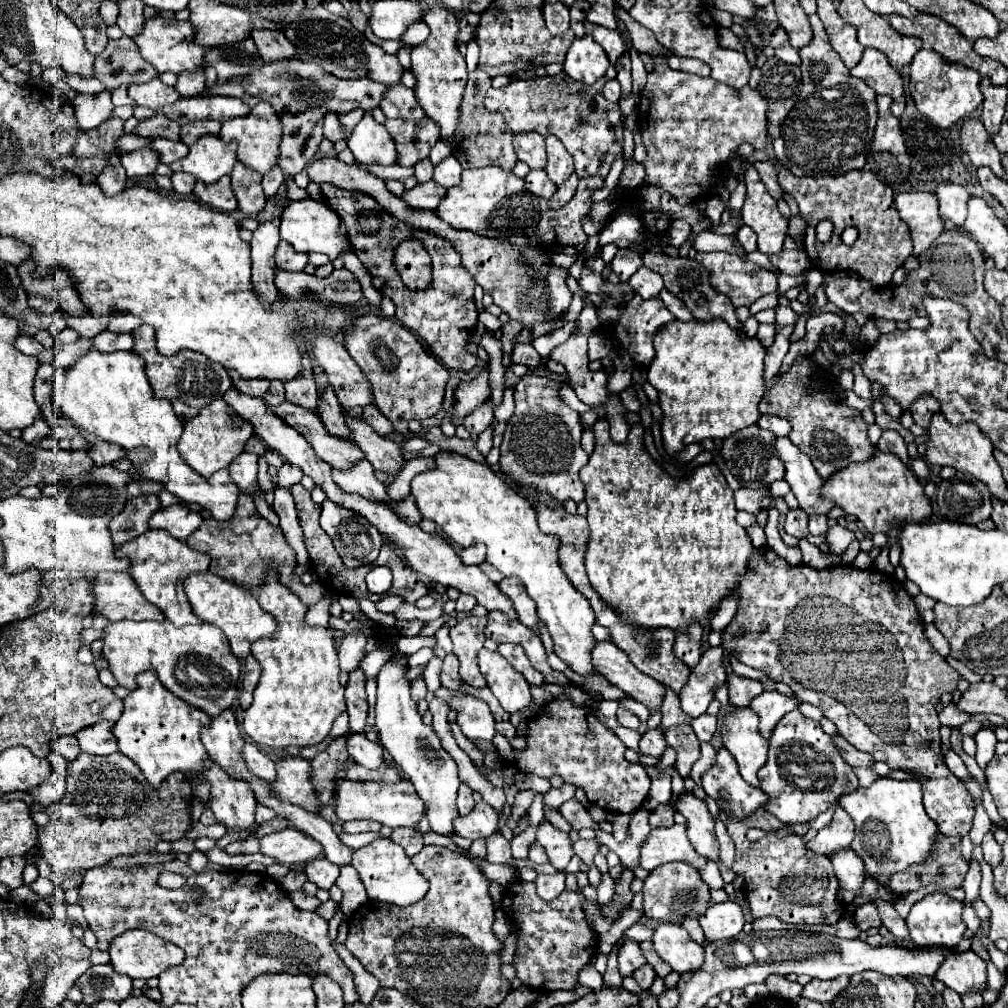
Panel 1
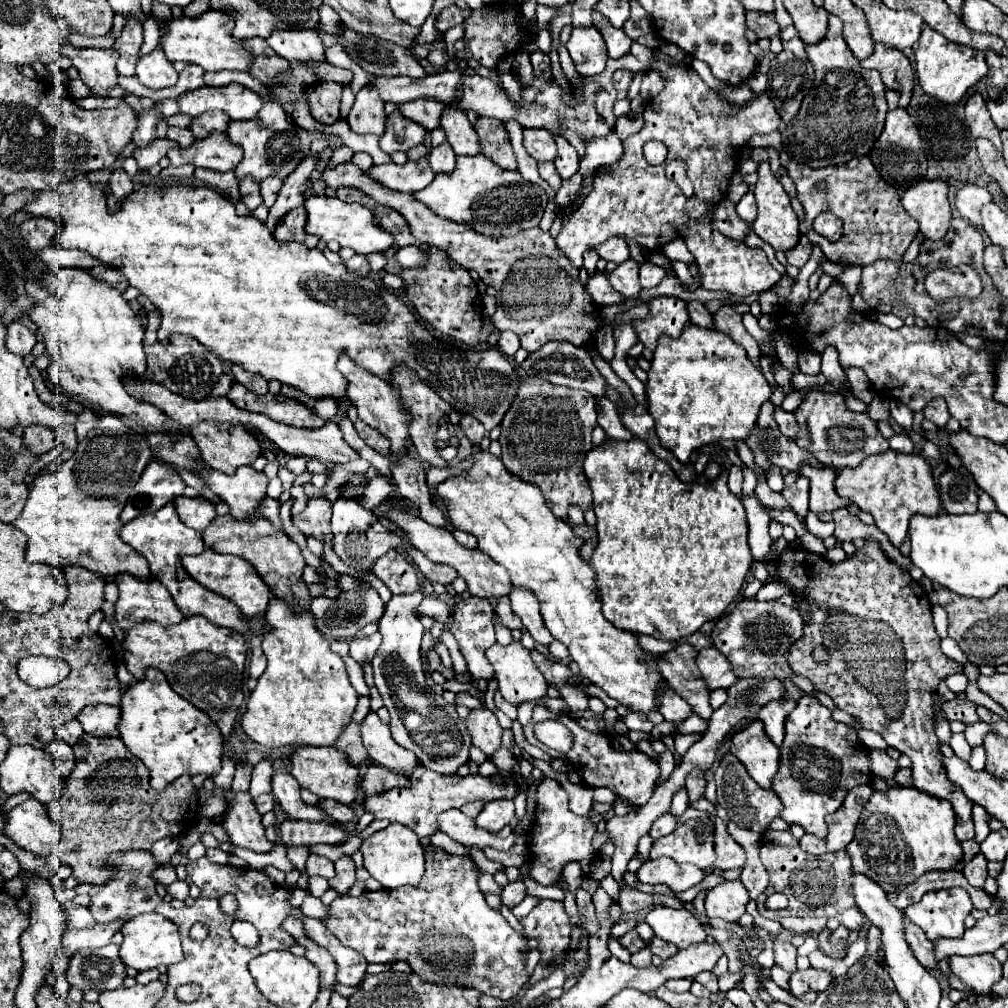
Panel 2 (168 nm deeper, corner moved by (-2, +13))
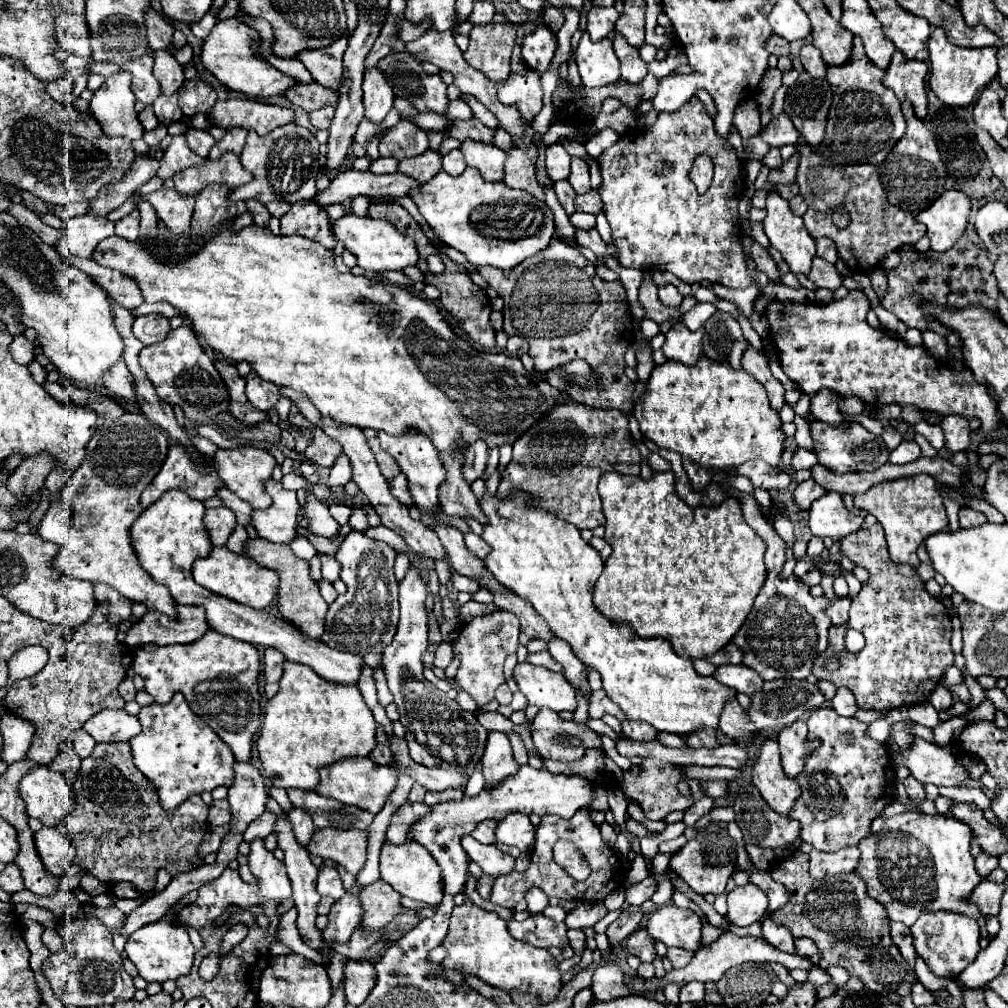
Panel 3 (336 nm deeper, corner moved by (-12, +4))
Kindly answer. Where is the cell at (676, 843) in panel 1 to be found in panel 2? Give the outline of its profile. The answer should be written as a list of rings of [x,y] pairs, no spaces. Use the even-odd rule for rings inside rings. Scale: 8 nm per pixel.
[[[689,820],[677,826],[673,834],[663,836],[653,842],[651,858],[669,856],[677,864],[695,864],[699,868],[711,868],[715,862],[713,850],[715,822],[709,820]]]

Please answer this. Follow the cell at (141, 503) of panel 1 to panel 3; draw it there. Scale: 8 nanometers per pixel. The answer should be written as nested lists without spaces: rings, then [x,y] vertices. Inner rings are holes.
[[[171,445],[161,471],[141,493],[141,509],[147,509],[171,489],[185,491],[189,497],[205,501],[215,495],[217,485],[223,485],[223,481],[217,477],[215,469],[213,473],[197,473],[193,459],[183,449],[177,449],[177,445]]]

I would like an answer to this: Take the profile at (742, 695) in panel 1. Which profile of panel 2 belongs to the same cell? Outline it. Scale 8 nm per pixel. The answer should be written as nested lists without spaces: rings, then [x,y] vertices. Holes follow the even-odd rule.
[[[743,598],[737,606],[723,616],[711,634],[713,646],[727,656],[733,666],[733,672],[739,678],[781,678],[791,680],[793,672],[787,662],[787,654],[791,646],[803,638],[805,620],[795,606],[785,606],[777,600],[759,602],[753,598]]]

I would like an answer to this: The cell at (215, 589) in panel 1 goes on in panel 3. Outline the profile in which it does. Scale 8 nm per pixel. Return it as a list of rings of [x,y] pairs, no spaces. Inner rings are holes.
[[[213,547],[209,557],[197,559],[193,563],[193,579],[201,587],[205,587],[205,589],[209,589],[209,591],[213,591],[217,595],[223,595],[223,597],[233,599],[237,603],[255,607],[259,611],[271,607],[271,603],[273,603],[273,599],[277,597],[277,591],[279,591],[277,573],[257,565],[251,557],[231,553],[227,547]]]

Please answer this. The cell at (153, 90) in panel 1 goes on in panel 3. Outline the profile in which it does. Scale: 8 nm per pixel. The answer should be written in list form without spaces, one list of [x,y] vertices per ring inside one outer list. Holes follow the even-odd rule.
[[[161,49],[161,51],[155,53],[153,73],[155,73],[155,77],[161,85],[163,95],[173,95],[185,81],[183,67],[175,61],[173,53],[169,53],[167,49]]]

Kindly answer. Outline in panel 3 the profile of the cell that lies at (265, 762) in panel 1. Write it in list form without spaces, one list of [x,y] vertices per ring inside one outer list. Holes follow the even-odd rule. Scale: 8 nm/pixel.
[[[291,807],[289,821],[293,825],[293,833],[295,833],[297,841],[305,847],[309,843],[309,837],[315,831],[315,825],[313,825],[313,819],[311,819],[309,811],[305,807]]]

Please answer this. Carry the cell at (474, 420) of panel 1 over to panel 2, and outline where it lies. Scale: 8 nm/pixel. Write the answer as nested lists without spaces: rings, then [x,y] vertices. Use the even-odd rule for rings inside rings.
[[[463,416],[463,420],[461,420],[459,424],[461,424],[463,434],[467,436],[467,440],[469,440],[473,446],[479,444],[479,442],[483,440],[483,436],[485,436],[485,428],[483,428],[483,424],[481,424],[479,420],[475,420],[473,416]]]

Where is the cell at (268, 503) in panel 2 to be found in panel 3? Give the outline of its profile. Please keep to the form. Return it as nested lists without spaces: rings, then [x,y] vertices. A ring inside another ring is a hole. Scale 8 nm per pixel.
[[[293,539],[289,545],[291,545],[291,549],[293,549],[301,559],[305,559],[305,561],[309,561],[309,559],[313,559],[313,557],[317,555],[317,549],[315,549],[309,541],[297,541],[297,539]]]

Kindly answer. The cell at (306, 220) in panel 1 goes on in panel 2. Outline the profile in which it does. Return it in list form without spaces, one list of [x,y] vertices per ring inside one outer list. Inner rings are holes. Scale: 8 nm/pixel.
[[[311,196],[309,200],[305,200],[305,208],[307,208],[307,226],[305,232],[307,234],[317,234],[319,238],[331,242],[337,240],[343,248],[351,248],[357,254],[371,254],[371,252],[387,252],[393,246],[393,236],[383,230],[373,212],[361,204],[347,204],[341,202],[339,198],[327,198],[327,196]]]

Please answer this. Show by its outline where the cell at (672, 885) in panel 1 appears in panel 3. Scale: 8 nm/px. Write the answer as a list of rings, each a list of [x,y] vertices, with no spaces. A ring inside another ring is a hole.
[[[647,877],[647,879],[639,881],[637,885],[631,885],[631,887],[625,889],[625,901],[629,905],[641,905],[643,901],[647,901],[647,899],[653,897],[655,889],[657,889],[655,877]]]

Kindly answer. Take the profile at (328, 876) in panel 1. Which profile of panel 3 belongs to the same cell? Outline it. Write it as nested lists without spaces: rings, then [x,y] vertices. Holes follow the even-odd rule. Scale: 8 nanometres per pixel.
[[[323,867],[319,869],[319,877],[317,877],[317,891],[321,895],[329,895],[333,899],[341,899],[345,893],[345,887],[341,883],[341,877],[337,873],[335,867]]]

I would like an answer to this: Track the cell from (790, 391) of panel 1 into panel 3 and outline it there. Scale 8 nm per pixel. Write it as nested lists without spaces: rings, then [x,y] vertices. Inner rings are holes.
[[[823,421],[811,423],[811,437],[817,461],[837,473],[849,473],[849,471],[875,471],[881,465],[889,463],[889,449],[877,435],[867,431],[861,423],[843,423],[843,425],[829,425]]]

